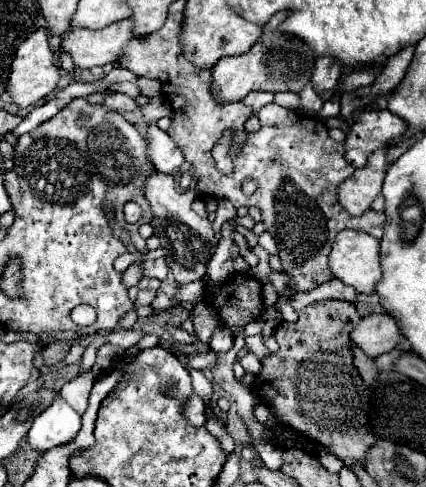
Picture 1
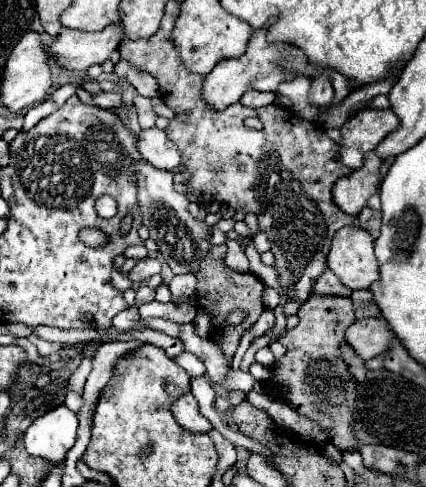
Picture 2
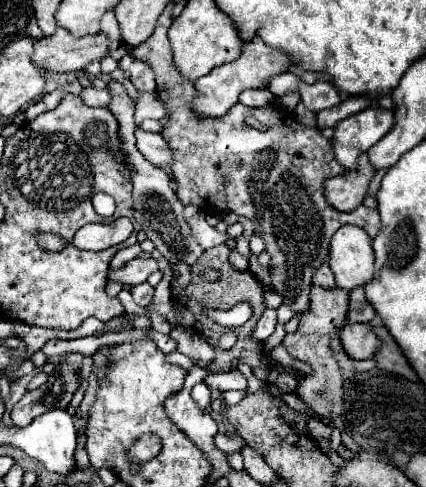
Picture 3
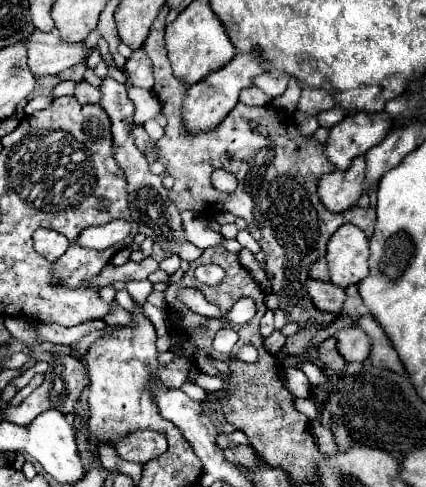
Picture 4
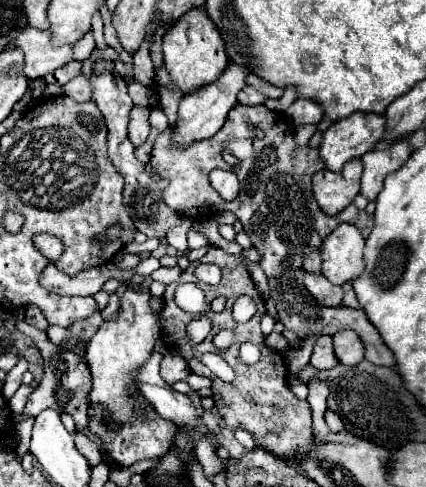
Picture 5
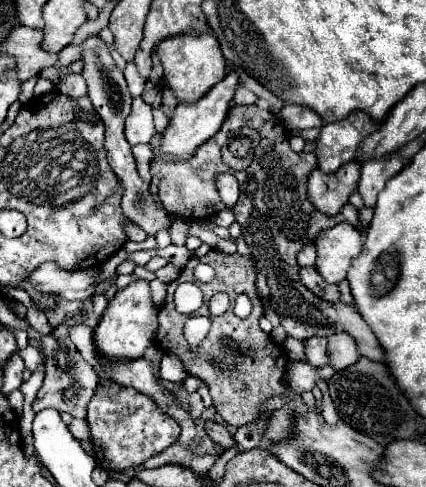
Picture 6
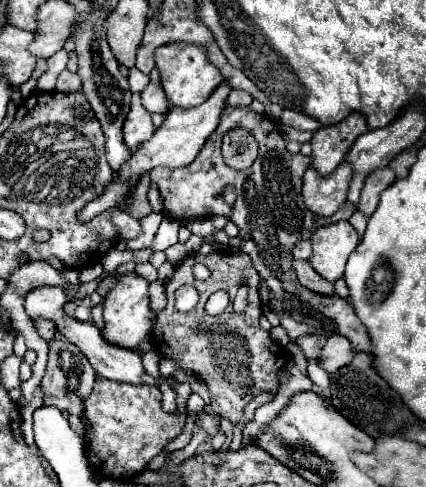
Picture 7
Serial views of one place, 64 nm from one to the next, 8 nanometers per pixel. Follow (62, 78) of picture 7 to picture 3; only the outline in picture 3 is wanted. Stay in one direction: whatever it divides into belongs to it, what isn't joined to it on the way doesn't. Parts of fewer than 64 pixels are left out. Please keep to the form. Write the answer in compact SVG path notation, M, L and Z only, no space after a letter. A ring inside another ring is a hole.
M84 88L84 90L82 90L82 100L84 100L84 104L88 104L88 106L104 106L104 108L106 108L106 106L110 104L112 96L110 96L108 90Z

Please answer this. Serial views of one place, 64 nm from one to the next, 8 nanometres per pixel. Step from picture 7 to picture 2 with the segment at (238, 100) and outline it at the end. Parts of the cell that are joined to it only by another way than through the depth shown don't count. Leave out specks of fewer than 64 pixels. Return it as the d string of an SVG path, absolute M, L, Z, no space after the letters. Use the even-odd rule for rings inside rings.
M252 90L252 92L246 92L246 94L240 98L240 102L242 102L244 106L248 106L248 108L260 108L260 106L272 104L274 98L276 98L274 92L254 92L254 90Z

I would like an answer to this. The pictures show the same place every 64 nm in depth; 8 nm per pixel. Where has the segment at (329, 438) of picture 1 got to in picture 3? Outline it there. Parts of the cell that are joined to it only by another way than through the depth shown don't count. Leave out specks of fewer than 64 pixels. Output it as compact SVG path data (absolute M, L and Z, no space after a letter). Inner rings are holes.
M312 286L310 292L310 304L308 310L300 314L300 324L298 330L294 334L286 334L284 338L284 346L290 352L290 356L306 362L312 368L312 374L304 374L304 372L294 372L296 380L298 380L298 388L296 388L296 396L308 404L314 414L318 414L320 418L324 418L326 422L332 422L334 416L344 416L344 376L338 368L338 362L332 354L330 342L334 338L338 338L340 330L346 326L348 322L348 292L342 288L332 288L332 290L324 290L324 288L316 288Z

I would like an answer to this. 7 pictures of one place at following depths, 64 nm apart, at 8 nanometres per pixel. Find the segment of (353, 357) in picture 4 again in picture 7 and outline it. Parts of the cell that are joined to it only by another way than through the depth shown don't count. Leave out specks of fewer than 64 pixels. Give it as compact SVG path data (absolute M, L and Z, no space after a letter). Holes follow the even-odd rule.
M330 336L326 340L326 346L324 346L324 356L320 356L318 364L326 372L334 374L336 370L340 370L348 362L352 362L352 358L354 358L352 342L348 338L344 338L344 336Z

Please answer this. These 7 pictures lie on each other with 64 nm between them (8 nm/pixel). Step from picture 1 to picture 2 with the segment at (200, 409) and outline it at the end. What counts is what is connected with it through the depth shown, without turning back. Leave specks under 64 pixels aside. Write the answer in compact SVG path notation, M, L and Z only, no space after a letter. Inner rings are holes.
M191 392L184 394L184 398L180 396L174 402L174 418L180 426L184 426L190 432L208 432L212 428L212 424L200 414L198 402Z

